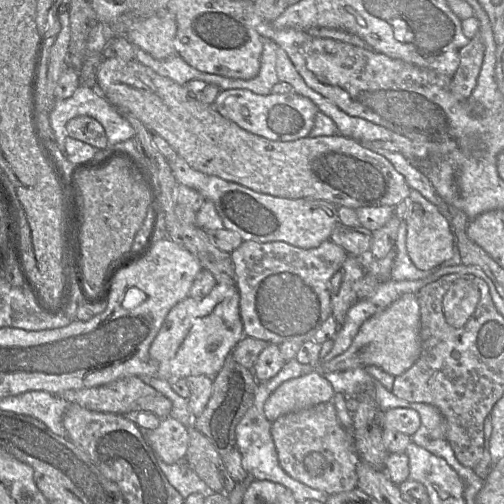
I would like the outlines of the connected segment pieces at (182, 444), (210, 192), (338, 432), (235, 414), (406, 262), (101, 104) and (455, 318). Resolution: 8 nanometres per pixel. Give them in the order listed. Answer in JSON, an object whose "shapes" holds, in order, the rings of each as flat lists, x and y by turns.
{"shapes":[[[170,416,161,419,158,427,144,431,145,439,157,458,167,464,185,460,188,450,188,430,179,420]],[[180,156,169,162,178,184,197,190,205,200,213,202,224,228,238,233,243,241,260,243,285,242,311,249,329,240,339,222,338,206,324,200,287,199,259,193,240,184,193,169]],[[332,402,285,414,271,423,271,435,283,470,293,479,328,495,357,487,358,454,352,433,340,423]],[[230,353,221,370,213,378,212,393,206,407,199,416,193,418,192,422,192,425,212,442,236,483,243,481,249,473,242,465,242,455,237,445,235,428,253,405,258,383,253,370,236,362]],[[401,221,398,227,397,239,395,242,396,256,392,265,390,279,396,281,416,281,425,279,438,269,419,270,415,267,407,252,406,236,406,224,404,221]],[[79,85,73,95,57,100,49,114,49,124,54,138,65,155,65,139,68,136,66,123,78,116,90,116,104,128,109,146,133,138,133,128,121,112,111,105,97,88]],[[459,278,443,297,442,309,447,323,463,327,474,313,480,299,479,289,470,279]]]}

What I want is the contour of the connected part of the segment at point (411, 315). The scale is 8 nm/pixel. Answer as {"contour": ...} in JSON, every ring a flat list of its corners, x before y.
{"contour":[[406,293,366,320,344,353,330,361,320,361,314,366,322,374,377,366,396,377,407,371,417,361,420,353,420,306,415,294]]}

